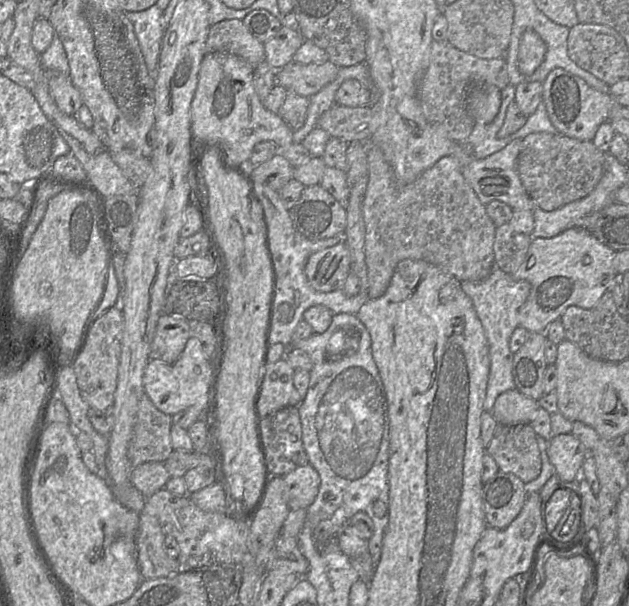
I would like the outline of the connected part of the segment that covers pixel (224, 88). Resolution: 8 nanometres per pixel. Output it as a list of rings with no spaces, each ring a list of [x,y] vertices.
[[[215,52],[204,56],[191,104],[191,149],[215,150],[225,166],[236,167],[249,159],[253,147],[261,141],[274,142],[279,149],[292,144],[292,129],[280,116],[267,110],[255,93],[253,72],[236,55]]]

